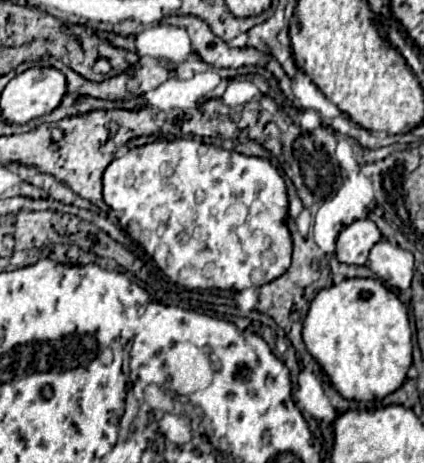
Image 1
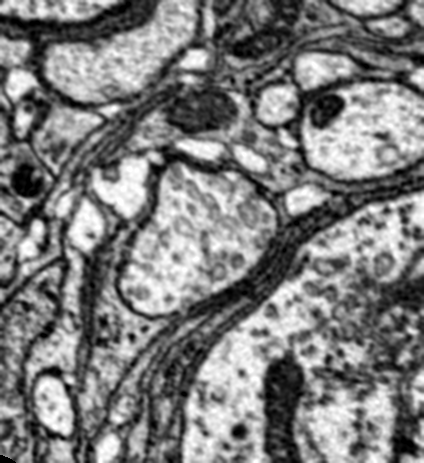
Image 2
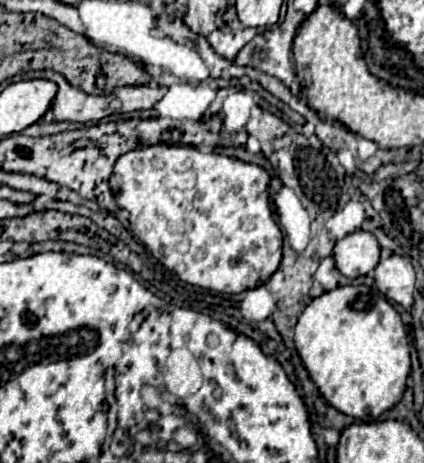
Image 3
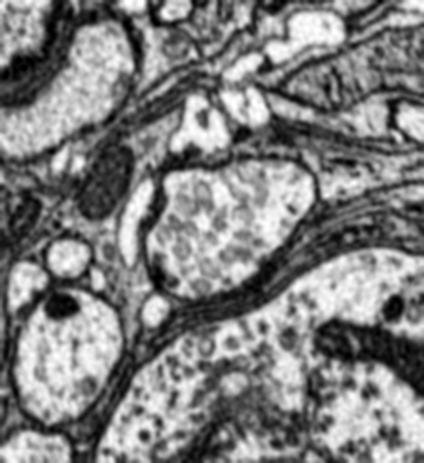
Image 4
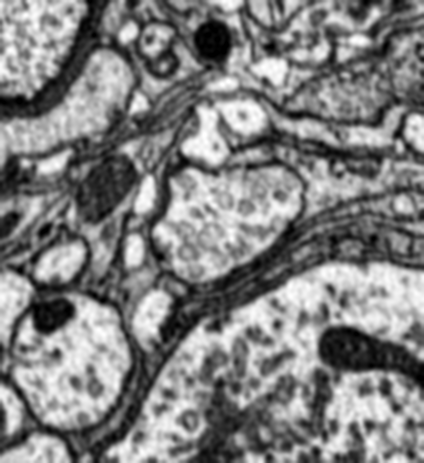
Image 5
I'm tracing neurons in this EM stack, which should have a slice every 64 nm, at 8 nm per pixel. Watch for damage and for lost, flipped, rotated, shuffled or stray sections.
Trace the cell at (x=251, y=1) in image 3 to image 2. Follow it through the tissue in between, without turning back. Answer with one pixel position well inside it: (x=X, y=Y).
(x=25, y=115)

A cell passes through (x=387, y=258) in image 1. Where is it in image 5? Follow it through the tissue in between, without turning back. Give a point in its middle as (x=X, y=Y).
(x=11, y=294)

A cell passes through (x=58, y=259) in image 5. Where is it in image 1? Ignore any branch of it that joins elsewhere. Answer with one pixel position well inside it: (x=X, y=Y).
(x=353, y=243)

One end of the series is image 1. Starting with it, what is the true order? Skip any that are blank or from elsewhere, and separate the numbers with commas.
1, 3, 4, 2, 5

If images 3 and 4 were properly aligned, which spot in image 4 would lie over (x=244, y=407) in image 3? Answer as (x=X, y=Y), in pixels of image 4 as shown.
(x=168, y=405)

